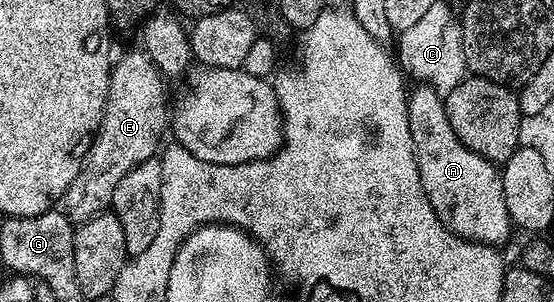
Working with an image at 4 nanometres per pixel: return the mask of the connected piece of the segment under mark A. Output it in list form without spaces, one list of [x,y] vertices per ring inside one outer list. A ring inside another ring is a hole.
[[[419,85],[409,95],[409,118],[419,157],[419,176],[440,221],[468,241],[510,240],[513,224],[506,208],[502,178],[496,164],[460,143],[447,120],[444,96],[431,86]]]

